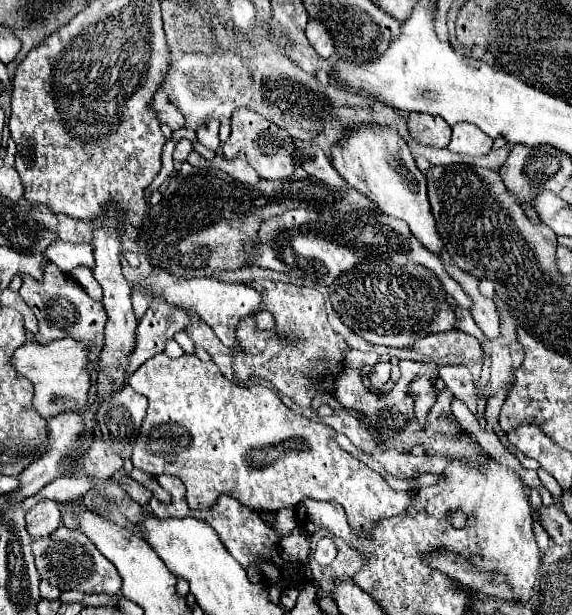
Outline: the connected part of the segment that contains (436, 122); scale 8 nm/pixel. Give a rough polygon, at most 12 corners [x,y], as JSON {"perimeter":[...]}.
{"perimeter":[[408,114],[408,130],[420,142],[444,148],[450,126],[440,116]]}

